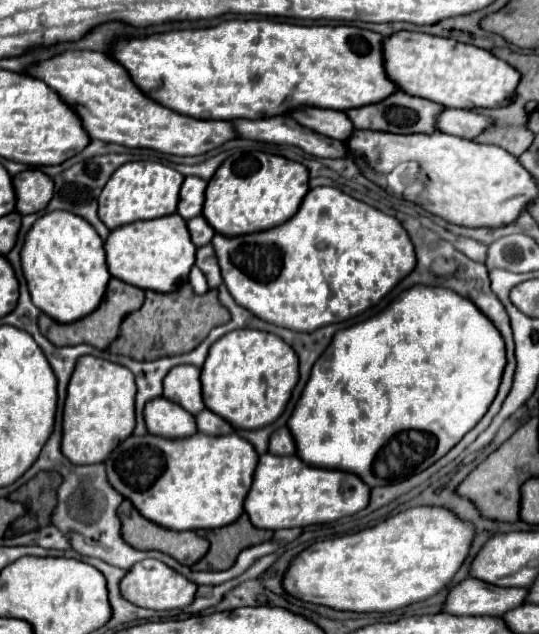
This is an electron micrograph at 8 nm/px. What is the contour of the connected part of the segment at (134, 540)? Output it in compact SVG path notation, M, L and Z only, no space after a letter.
M123 501L117 509L117 515L119 515L119 521L121 521L121 537L125 543L129 543L131 547L139 549L139 551L161 551L161 553L167 553L171 555L175 561L179 561L181 565L187 565L191 567L193 563L197 563L209 549L209 543L199 537L197 533L193 531L171 531L171 529L163 529L151 521L147 521L145 517L139 515L139 511L129 503L129 501Z

